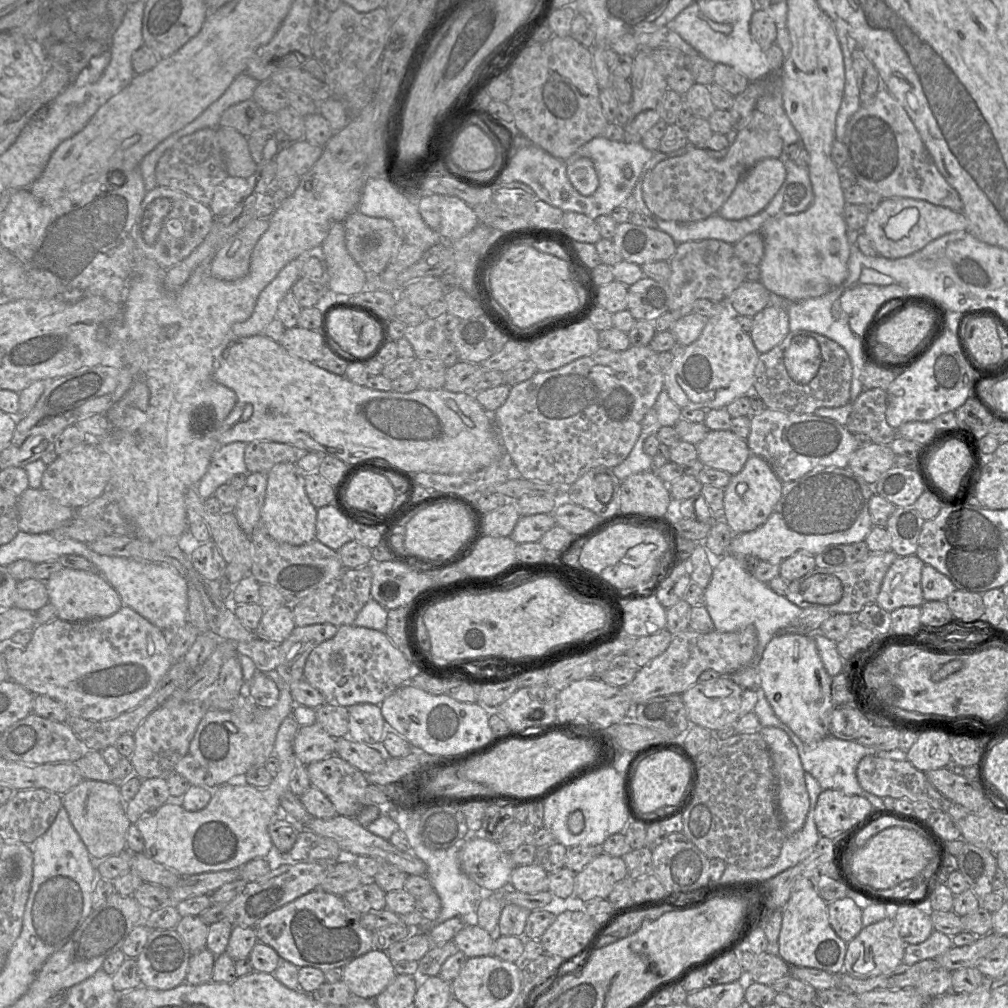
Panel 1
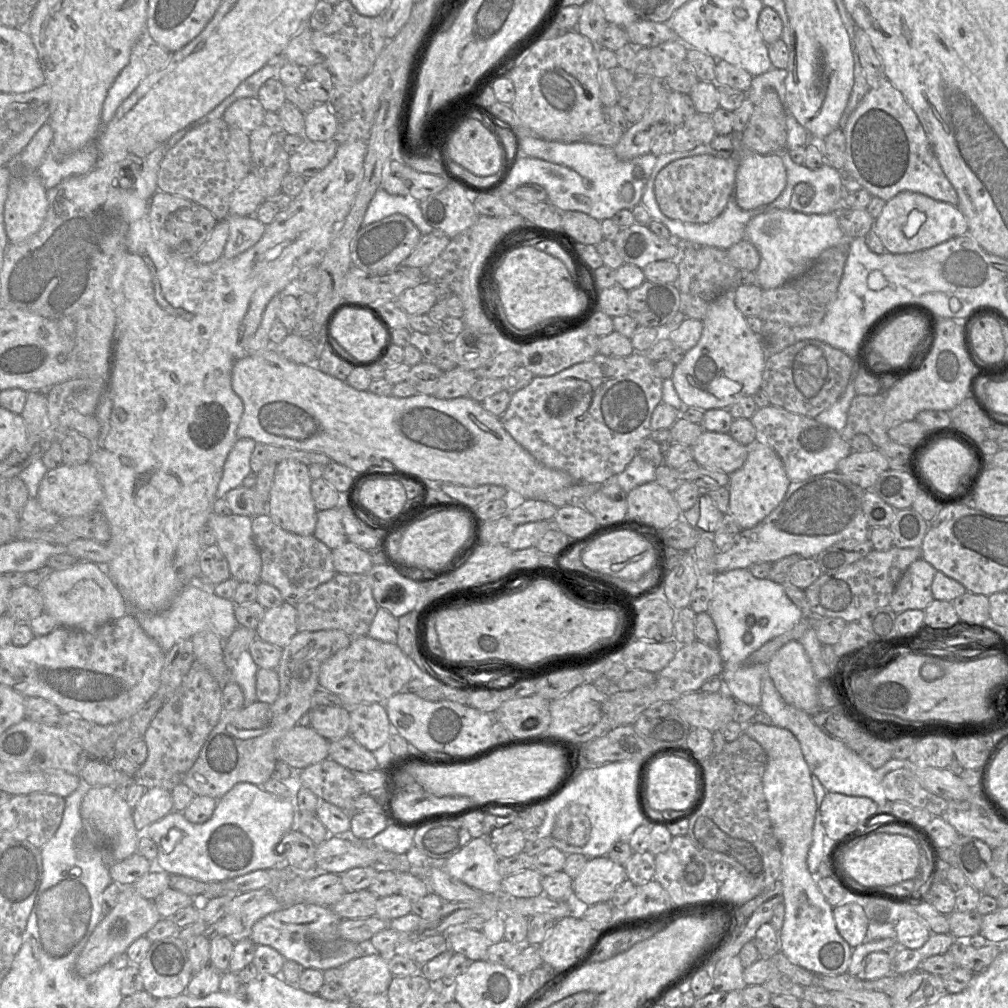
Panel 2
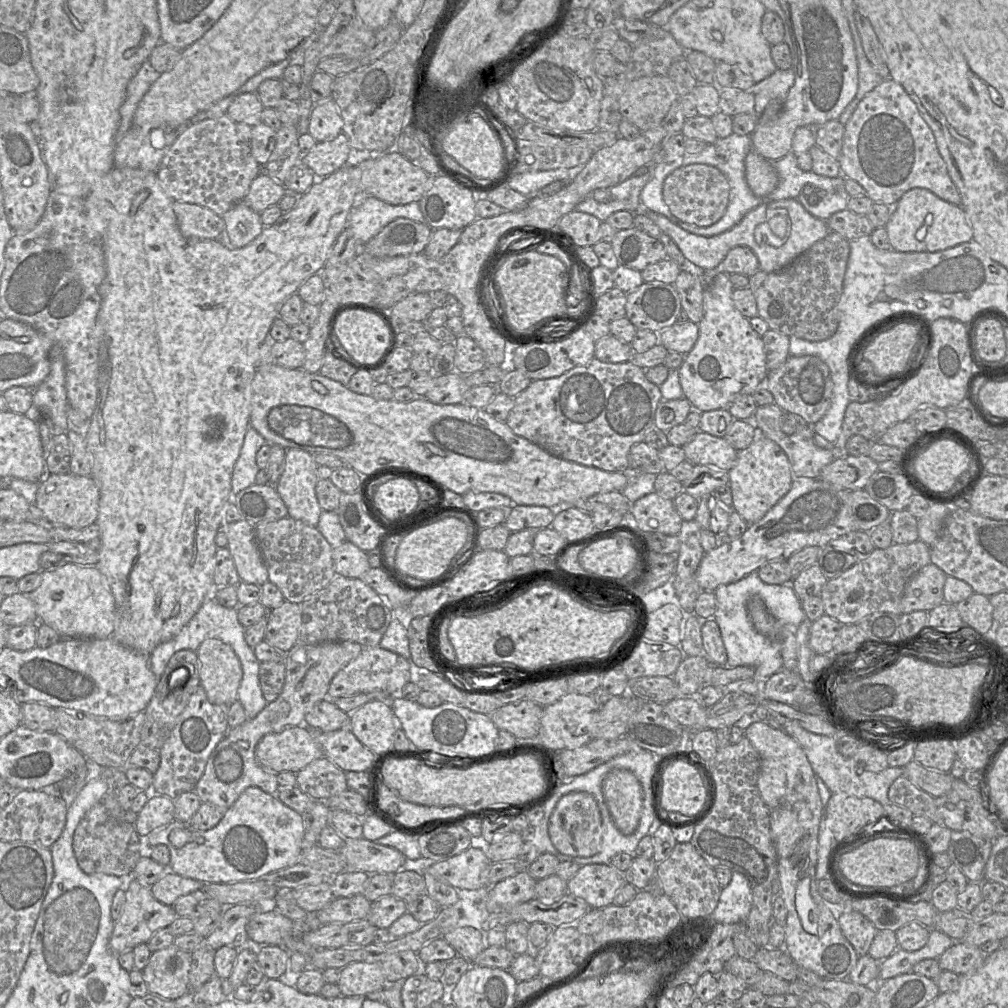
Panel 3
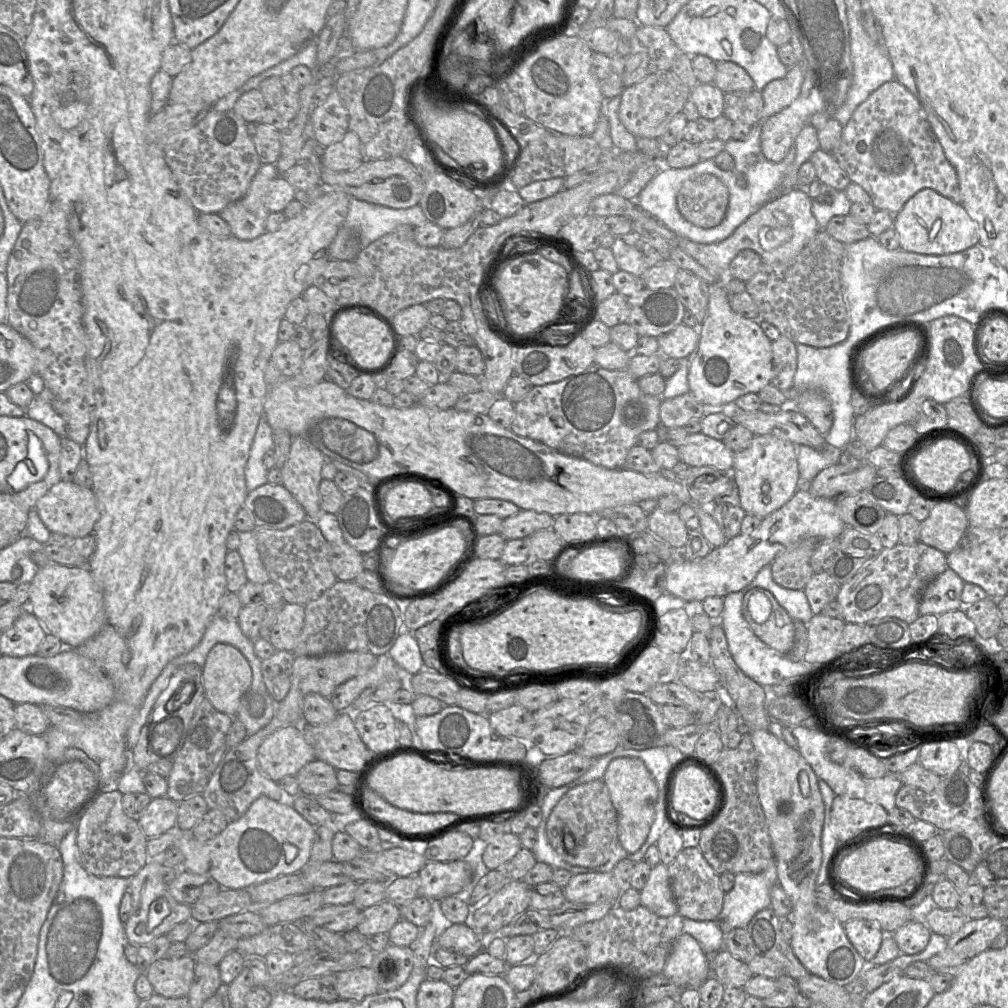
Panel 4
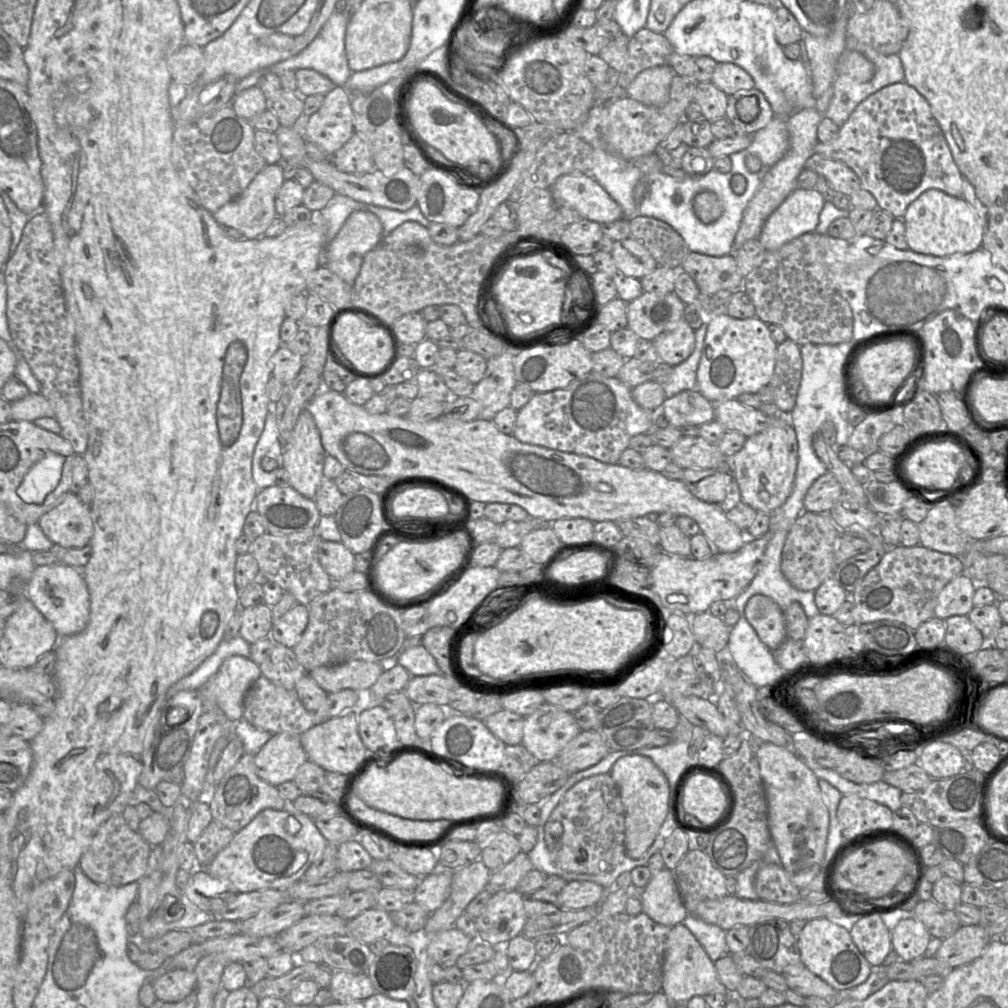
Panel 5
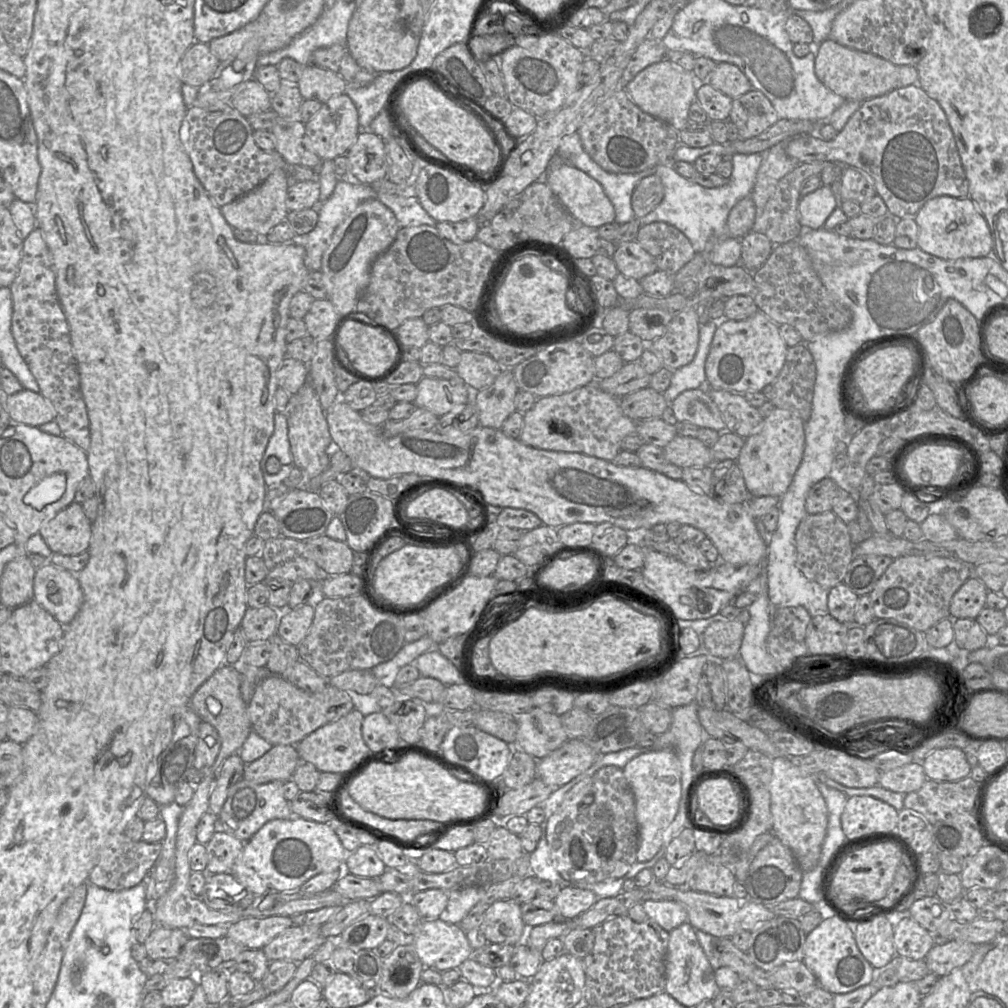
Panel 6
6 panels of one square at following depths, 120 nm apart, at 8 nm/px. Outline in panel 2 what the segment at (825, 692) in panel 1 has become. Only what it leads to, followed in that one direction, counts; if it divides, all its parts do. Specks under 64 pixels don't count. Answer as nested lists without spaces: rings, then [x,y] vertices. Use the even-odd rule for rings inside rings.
[[[799,640],[783,645],[767,662],[767,674],[782,699],[813,715],[820,710],[818,680]]]

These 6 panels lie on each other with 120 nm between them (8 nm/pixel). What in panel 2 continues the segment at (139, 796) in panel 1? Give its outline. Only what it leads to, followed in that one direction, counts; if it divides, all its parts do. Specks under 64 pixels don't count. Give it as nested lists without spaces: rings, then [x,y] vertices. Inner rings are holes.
[[[159,787],[146,789],[132,810],[135,828],[140,832],[174,810],[171,793]]]

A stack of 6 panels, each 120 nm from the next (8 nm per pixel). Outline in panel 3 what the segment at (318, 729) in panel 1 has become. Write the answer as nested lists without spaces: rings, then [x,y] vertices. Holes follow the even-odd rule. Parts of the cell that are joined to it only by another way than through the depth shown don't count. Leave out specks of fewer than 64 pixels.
[[[304,724],[267,734],[257,743],[255,756],[265,771],[275,775],[285,771],[297,773],[314,760],[323,757],[313,731]]]

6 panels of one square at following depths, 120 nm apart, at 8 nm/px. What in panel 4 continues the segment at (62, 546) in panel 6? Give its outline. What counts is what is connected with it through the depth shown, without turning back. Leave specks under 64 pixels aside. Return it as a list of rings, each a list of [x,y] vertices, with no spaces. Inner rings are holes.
[[[61,480],[52,486],[36,503],[38,516],[51,533],[71,537],[85,537],[93,533],[99,518],[99,508],[92,488],[85,488],[73,481]]]

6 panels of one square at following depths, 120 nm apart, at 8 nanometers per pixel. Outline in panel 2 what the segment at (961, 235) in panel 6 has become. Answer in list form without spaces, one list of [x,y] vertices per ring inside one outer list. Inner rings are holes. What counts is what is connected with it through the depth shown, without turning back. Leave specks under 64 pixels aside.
[[[904,191],[886,201],[880,215],[874,220],[872,230],[880,238],[886,252],[906,254],[968,234],[968,224],[958,206],[921,193]]]

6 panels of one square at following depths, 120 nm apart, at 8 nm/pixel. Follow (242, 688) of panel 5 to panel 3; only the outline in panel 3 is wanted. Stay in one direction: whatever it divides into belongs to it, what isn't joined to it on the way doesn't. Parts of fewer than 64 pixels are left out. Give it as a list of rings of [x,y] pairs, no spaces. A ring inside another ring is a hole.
[[[205,639],[198,647],[199,679],[208,700],[216,705],[230,705],[238,700],[238,688],[242,679],[242,667],[239,658],[230,645],[220,639]]]

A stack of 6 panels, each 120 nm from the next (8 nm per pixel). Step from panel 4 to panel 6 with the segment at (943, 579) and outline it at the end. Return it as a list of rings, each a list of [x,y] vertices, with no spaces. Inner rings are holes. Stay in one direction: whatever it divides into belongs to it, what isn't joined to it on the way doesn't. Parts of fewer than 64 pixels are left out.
[[[971,576],[953,595],[950,602],[950,617],[976,619],[986,607],[988,589],[976,576]]]

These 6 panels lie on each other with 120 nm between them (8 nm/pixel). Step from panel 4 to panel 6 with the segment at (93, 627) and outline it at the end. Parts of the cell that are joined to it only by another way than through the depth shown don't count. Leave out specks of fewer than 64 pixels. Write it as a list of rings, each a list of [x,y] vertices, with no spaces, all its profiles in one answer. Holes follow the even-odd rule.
[[[49,561],[41,565],[35,572],[33,600],[59,623],[67,626],[83,603],[83,591],[77,574]]]

